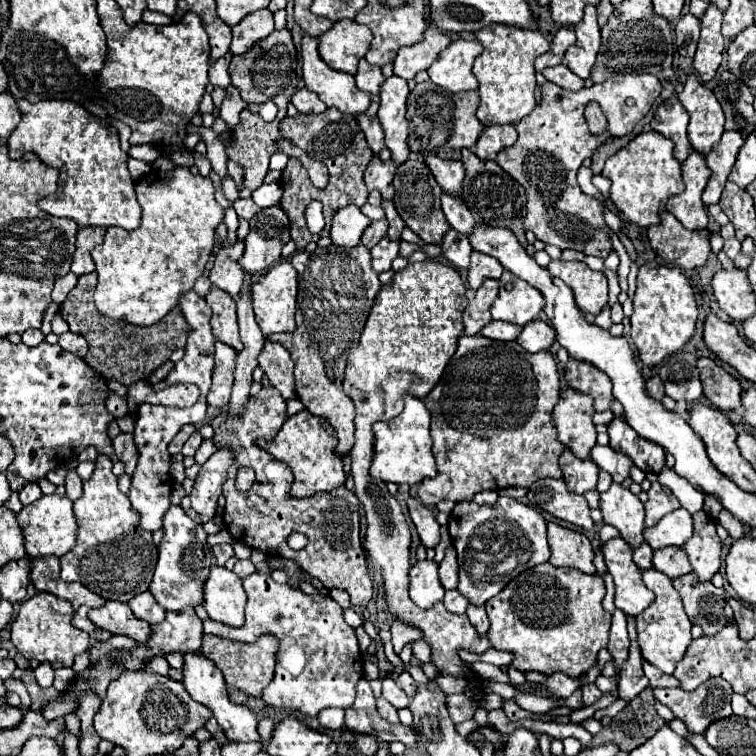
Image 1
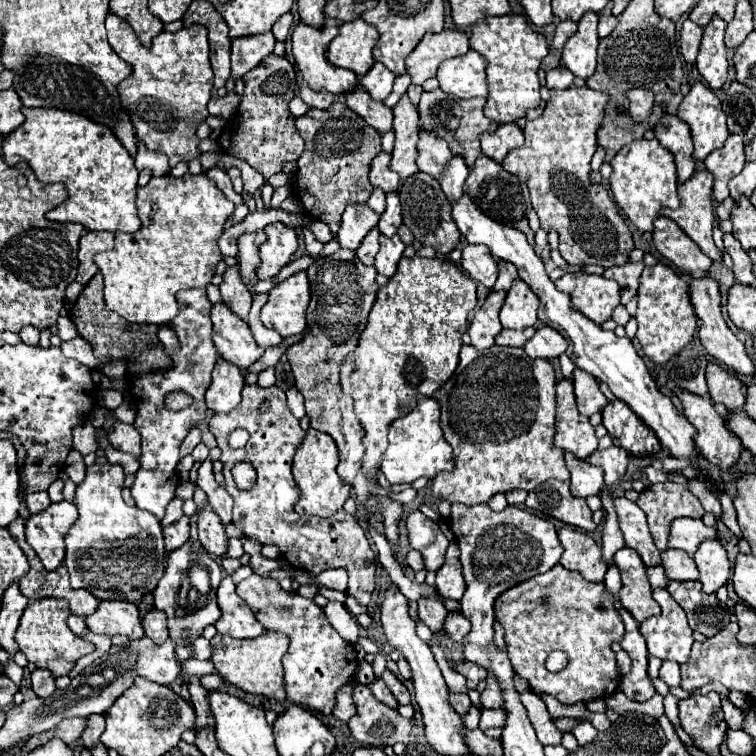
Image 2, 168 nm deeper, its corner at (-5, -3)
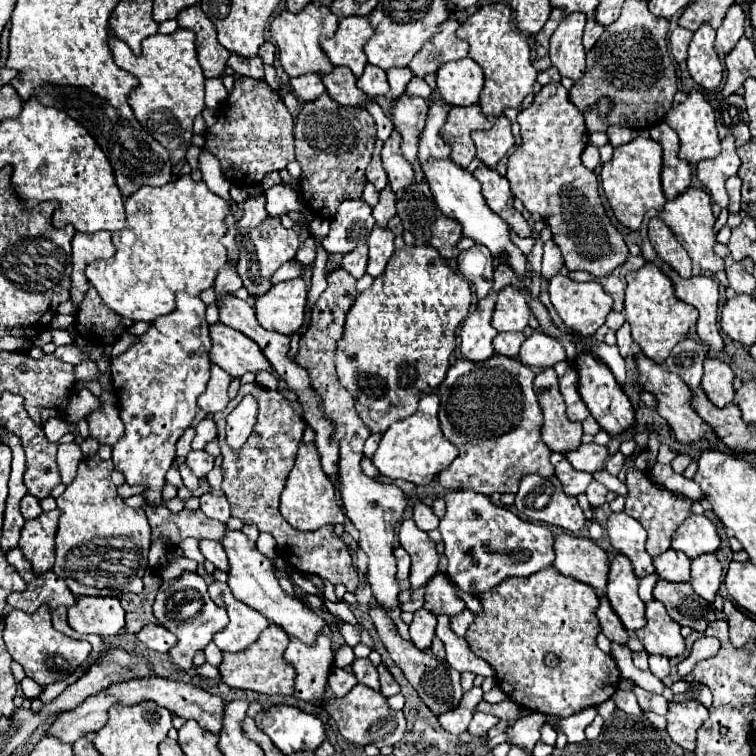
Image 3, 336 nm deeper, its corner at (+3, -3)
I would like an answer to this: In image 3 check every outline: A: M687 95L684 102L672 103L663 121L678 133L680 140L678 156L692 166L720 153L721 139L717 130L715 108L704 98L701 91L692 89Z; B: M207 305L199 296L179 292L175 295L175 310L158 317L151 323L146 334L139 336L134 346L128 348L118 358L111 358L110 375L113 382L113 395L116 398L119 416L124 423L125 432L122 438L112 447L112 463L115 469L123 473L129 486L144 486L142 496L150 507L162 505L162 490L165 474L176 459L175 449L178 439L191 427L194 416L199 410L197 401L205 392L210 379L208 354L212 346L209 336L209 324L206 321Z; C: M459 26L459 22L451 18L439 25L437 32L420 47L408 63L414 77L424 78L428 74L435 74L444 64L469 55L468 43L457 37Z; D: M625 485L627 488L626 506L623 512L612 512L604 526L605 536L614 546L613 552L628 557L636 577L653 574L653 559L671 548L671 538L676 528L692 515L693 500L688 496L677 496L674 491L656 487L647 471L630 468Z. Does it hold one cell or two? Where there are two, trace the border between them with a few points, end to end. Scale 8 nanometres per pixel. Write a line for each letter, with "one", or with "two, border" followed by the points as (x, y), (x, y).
A: one
B: one
C: one
D: two, border (624, 511), (633, 517), (646, 532), (644, 547), (652, 559)

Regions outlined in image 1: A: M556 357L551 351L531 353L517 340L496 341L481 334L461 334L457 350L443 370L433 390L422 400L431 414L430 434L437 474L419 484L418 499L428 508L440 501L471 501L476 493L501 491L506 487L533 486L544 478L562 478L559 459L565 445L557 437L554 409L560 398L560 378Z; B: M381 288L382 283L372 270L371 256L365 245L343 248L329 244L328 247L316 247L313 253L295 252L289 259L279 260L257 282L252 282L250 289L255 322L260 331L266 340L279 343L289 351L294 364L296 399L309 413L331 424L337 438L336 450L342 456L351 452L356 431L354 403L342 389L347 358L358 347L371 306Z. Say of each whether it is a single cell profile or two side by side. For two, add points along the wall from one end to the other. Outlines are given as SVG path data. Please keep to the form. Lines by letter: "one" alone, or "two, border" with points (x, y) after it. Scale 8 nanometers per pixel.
A: one
B: two, border (289, 259), (297, 273), (295, 328), (265, 337)

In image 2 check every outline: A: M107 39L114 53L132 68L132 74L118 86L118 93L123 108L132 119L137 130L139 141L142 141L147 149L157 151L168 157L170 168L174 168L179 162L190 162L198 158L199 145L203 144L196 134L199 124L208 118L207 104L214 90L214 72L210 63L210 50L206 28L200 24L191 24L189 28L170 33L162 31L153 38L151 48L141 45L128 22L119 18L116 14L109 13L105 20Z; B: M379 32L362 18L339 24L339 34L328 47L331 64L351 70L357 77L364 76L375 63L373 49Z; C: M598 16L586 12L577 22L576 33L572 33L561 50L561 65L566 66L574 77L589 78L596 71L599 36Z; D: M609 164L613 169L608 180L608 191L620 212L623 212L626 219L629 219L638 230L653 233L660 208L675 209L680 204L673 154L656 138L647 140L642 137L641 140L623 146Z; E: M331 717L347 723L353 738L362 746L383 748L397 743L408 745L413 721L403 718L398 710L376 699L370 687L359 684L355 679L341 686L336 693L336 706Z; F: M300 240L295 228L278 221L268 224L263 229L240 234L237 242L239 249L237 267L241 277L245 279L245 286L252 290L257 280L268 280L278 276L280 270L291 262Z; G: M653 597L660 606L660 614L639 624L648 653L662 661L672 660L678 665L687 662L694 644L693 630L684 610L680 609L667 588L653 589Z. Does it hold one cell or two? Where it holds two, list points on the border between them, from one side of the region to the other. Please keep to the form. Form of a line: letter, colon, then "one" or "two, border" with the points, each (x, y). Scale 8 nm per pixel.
A: one
B: one
C: one
D: one
E: two, border (358, 683), (352, 692), (355, 711), (347, 722)
F: two, border (263, 229), (266, 238), (257, 249), (259, 263), (254, 271), (257, 279)
G: one

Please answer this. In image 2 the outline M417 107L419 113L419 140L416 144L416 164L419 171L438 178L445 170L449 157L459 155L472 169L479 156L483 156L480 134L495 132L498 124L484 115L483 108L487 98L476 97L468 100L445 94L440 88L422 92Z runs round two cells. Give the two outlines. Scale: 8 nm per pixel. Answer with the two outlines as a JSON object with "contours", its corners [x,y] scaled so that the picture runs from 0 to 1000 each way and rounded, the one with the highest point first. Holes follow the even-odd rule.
{"contours":[[[[582,116],[558,122],[557,131],[552,142],[554,149],[554,165],[577,180],[585,183],[595,196],[599,205],[614,209],[615,217],[624,224],[634,206],[639,206],[635,177],[640,175],[655,175],[659,164],[640,152],[639,143],[644,130],[630,128],[619,132],[602,130],[589,124]]],[[[557,167],[550,200],[550,217],[554,226],[577,237],[582,233],[583,226],[589,225],[594,208],[599,205],[593,190],[585,183]]]]}

